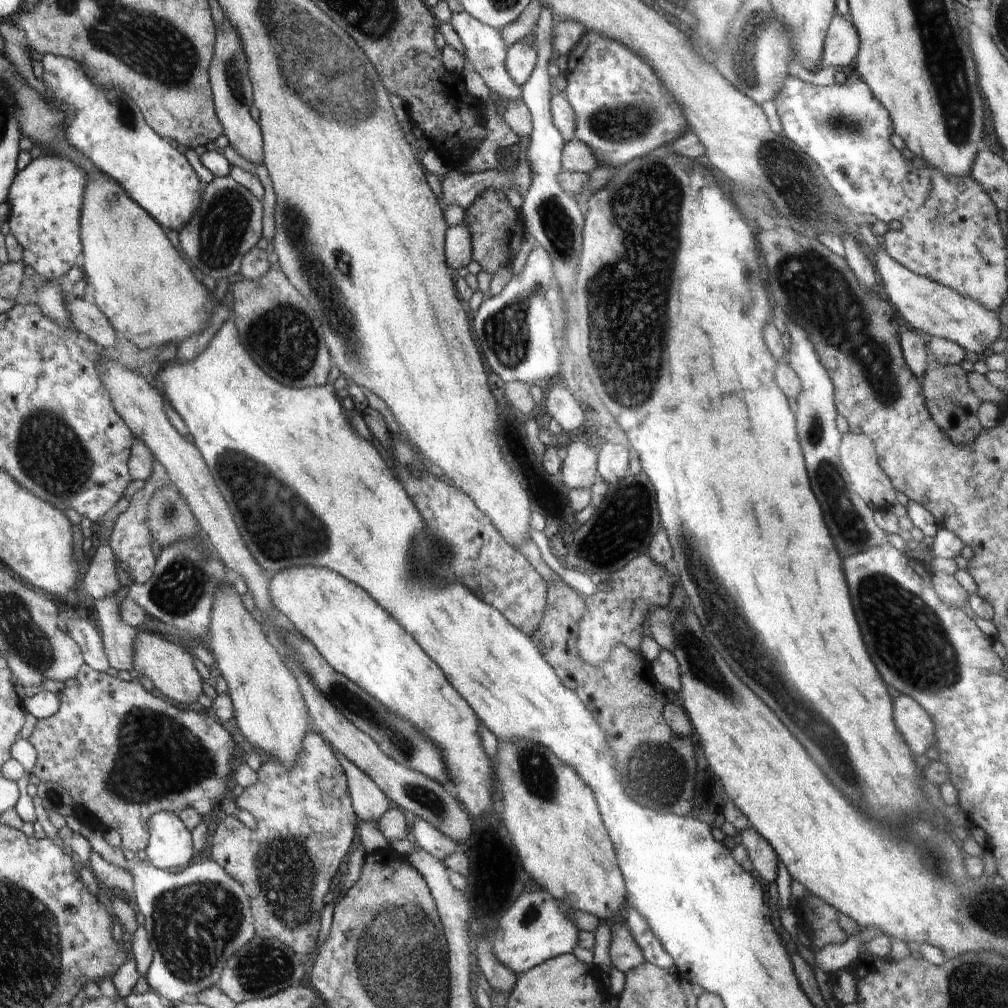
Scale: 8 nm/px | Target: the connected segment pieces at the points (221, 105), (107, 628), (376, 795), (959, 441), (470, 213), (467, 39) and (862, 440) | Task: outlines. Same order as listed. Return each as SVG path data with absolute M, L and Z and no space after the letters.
M224 19L224 32L217 31L214 45L214 54L209 66L211 72L211 91L214 93L214 104L219 119L226 131L227 141L230 146L240 156L252 162L252 164L262 164L263 136L259 122L254 121L250 115L250 106L254 104L252 80L246 76L246 58L244 58L244 48L242 38L238 30L234 30L227 19Z
M120 595L111 599L95 602L94 620L99 629L102 642L110 663L114 670L133 670L135 642L139 632L132 624L126 624L119 615Z
M330 742L328 744L331 746L334 756L338 759L338 762L341 764L341 767L344 769L344 774L347 778L347 785L349 788L349 795L351 798L351 803L355 814L358 818L358 823L373 822L377 824L378 818L380 815L383 815L387 811L387 808L392 806L390 800L387 796L376 786L376 783L366 774L361 768L358 768L351 760L348 760L346 756L342 755L336 747L332 746Z
M927 353L929 368L923 380L921 392L926 408L940 430L955 445L971 445L983 431L977 417L980 400L974 396L967 381L967 372L958 365L946 365L942 367L935 362L930 353Z
M486 189L466 210L463 222L471 233L472 258L488 274L494 274L501 264L511 266L523 240L525 228L520 217L520 203L517 198L502 191Z
M466 11L459 13L453 12L450 18L450 24L456 31L464 47L466 65L476 70L476 72L482 76L486 86L488 86L492 92L498 92L498 94L502 94L502 96L506 97L506 102L509 100L522 99L521 86L518 86L515 80L512 80L512 77L508 74L505 67L507 46L502 40L500 31L478 22L476 18Z
M843 433L839 446L839 457L842 466L849 474L849 480L852 483L854 491L864 499L868 507L872 510L876 508L891 508L897 502L897 490L892 486L892 481L889 479L889 476L881 469L875 444L870 440L870 437L860 433Z

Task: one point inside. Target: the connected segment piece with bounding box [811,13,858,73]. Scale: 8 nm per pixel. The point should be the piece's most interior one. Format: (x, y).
(840, 46)

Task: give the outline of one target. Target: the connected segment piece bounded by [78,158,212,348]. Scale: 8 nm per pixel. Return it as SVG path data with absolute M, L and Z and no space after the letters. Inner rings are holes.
M80 158L78 164L92 176L92 188L86 192L88 204L84 204L84 256L80 265L94 286L94 304L113 328L140 348L184 340L212 312L206 288L172 248L164 230L150 218L147 209L127 195L123 185L102 176L88 158Z

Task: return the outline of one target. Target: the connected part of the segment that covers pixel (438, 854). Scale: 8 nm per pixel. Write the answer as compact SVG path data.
M415 818L409 832L409 838L418 842L418 846L424 848L427 853L437 858L441 863L448 854L457 848L452 839L446 838L423 818Z

